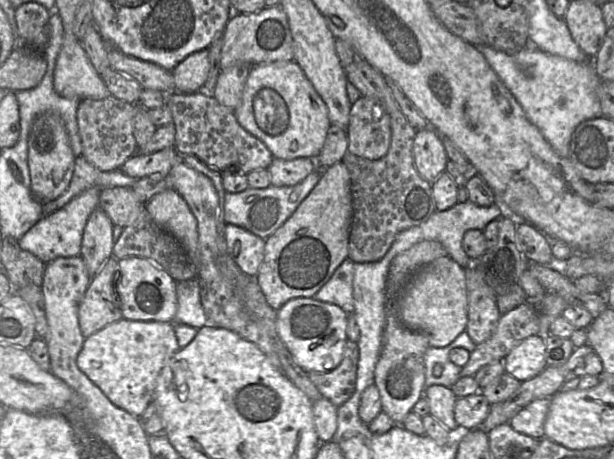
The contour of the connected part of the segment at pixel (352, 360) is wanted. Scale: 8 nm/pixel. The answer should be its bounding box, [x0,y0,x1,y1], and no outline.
[308,339,358,407]

